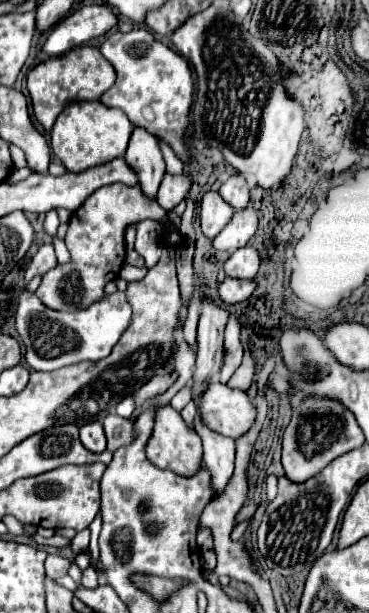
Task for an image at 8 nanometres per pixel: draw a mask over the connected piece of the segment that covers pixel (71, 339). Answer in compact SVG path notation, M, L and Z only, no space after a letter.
M22 291L22 299L16 315L16 329L26 347L26 363L34 371L56 371L66 365L80 361L98 361L112 353L114 345L128 329L132 321L132 307L126 301L122 291L106 295L102 303L90 305L86 311L62 313L46 309L36 295Z

